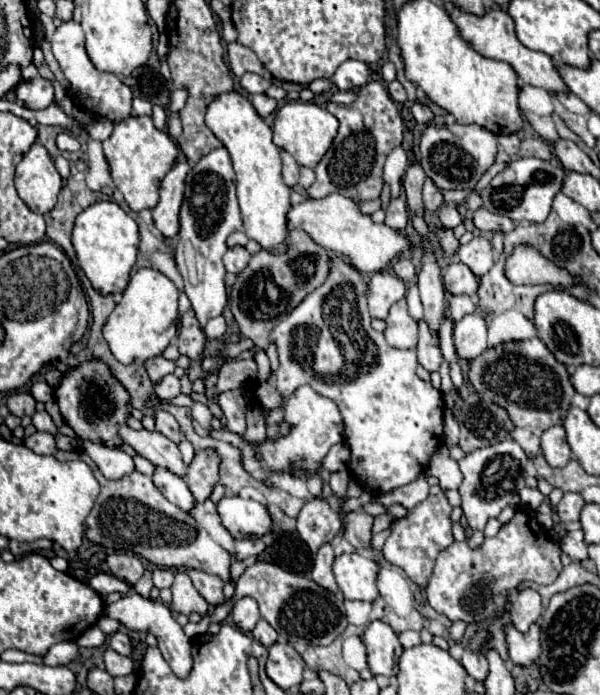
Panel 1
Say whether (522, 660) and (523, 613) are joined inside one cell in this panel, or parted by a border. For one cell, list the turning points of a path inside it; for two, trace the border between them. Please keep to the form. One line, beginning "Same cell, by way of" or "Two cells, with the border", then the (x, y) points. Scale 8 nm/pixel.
Two cells, with the border (511, 623), (513, 623), (513, 626), (519, 632), (522, 633), (528, 632), (529, 628), (534, 623), (537, 623)

